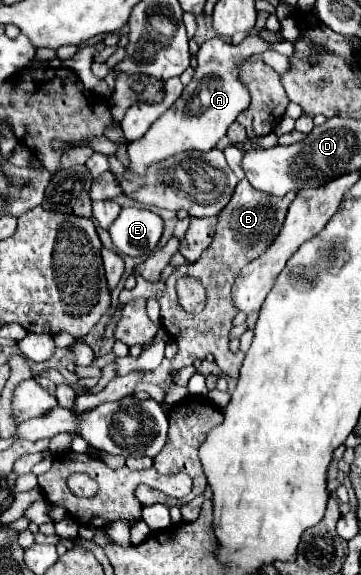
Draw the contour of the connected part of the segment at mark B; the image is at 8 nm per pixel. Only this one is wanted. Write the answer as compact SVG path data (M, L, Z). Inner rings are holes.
M244 178L238 182L236 192L228 206L220 212L218 216L218 226L216 226L216 236L210 244L210 248L194 262L194 264L182 264L176 268L172 276L168 276L166 284L166 294L160 300L162 306L162 326L170 334L170 338L178 344L178 354L172 360L172 370L180 370L184 366L194 364L196 360L202 360L206 354L214 354L222 374L226 378L238 378L240 366L244 362L244 352L230 352L228 350L228 332L232 328L232 318L236 314L236 308L230 298L230 288L242 270L244 264L248 264L252 258L256 258L260 252L268 248L268 244L278 236L282 222L286 218L286 210L290 202L294 200L296 192L288 192L286 196L278 198L272 194L264 194L260 190L254 190L252 184ZM182 276L192 276L202 282L206 288L206 308L198 314L186 312L178 304L176 296L176 280Z

